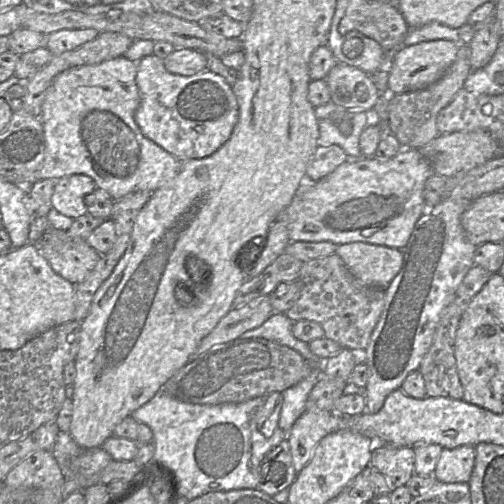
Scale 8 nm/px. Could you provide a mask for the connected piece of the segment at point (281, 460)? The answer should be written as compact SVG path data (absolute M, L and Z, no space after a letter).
M286 439L264 456L258 466L258 474L257 489L270 497L290 487L297 473Z

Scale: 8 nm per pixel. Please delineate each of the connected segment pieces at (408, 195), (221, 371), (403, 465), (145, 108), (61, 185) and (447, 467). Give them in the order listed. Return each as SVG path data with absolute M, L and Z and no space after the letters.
M403 149L391 158L349 159L313 185L299 186L290 205L277 219L287 220L291 242L328 241L336 245L364 242L402 249L417 221L429 209L423 196L426 180L433 174L430 163L418 149Z
M238 338L225 344L216 345L200 356L194 356L179 369L161 388L176 400L200 405L241 403L256 397L279 392L298 384L312 371L311 364L297 351L277 342L266 339Z
M375 444L370 466L384 475L391 491L406 485L415 474L413 447Z
M149 55L137 62L136 83L140 105L134 119L142 134L180 161L205 158L217 151L231 136L239 118L239 107L232 87L220 75L206 69L193 76L182 76L167 71L163 60Z
M73 174L56 180L51 203L59 213L76 219L88 213L84 199L97 188L84 174Z
M473 445L443 448L434 471L434 479L443 483L469 482L475 458L476 449Z

